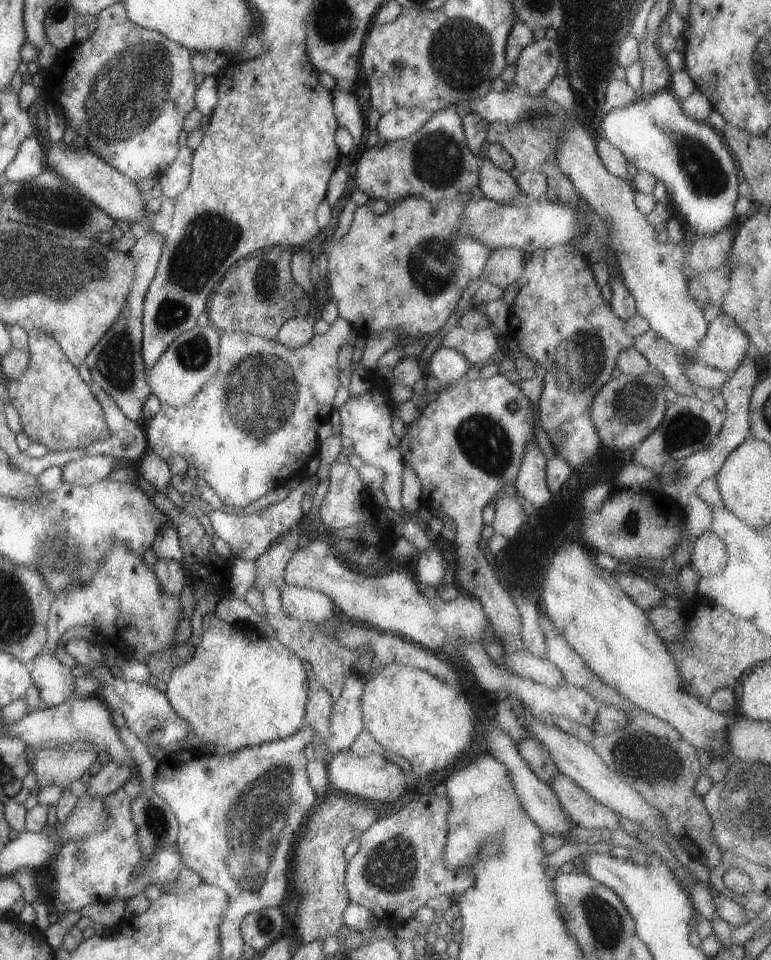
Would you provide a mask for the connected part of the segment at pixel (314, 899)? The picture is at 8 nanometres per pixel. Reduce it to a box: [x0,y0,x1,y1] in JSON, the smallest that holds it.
[288,793,377,944]

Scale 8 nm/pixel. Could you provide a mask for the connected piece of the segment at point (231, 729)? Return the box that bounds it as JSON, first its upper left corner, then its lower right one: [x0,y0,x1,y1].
[163,612,309,755]

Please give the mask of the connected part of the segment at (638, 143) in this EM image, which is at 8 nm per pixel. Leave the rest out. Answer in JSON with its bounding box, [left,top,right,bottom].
[600,88,739,236]

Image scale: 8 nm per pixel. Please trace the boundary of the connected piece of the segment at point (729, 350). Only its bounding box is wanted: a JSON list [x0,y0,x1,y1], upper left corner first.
[692,312,750,374]

